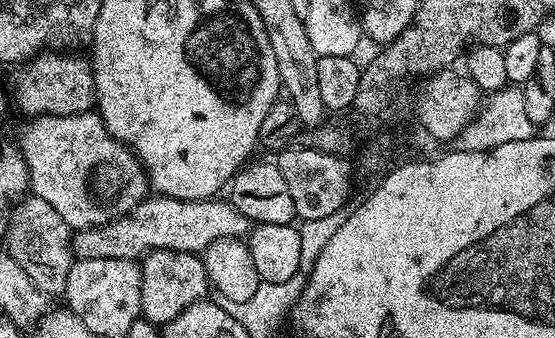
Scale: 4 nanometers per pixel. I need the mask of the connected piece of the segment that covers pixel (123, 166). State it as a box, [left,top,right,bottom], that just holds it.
[19,114,150,231]

